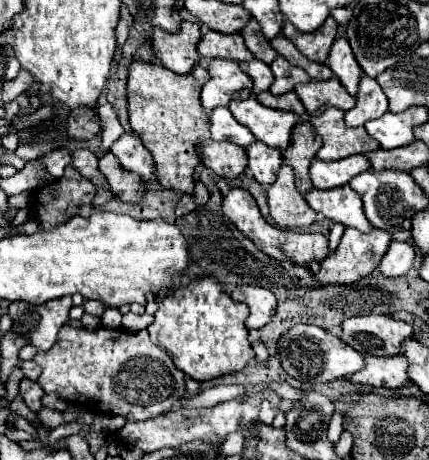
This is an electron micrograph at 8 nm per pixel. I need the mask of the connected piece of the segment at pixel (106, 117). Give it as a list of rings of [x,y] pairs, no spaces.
[[[109,103],[99,105],[99,117],[101,123],[101,143],[105,150],[109,150],[117,137],[123,133],[123,127]]]

